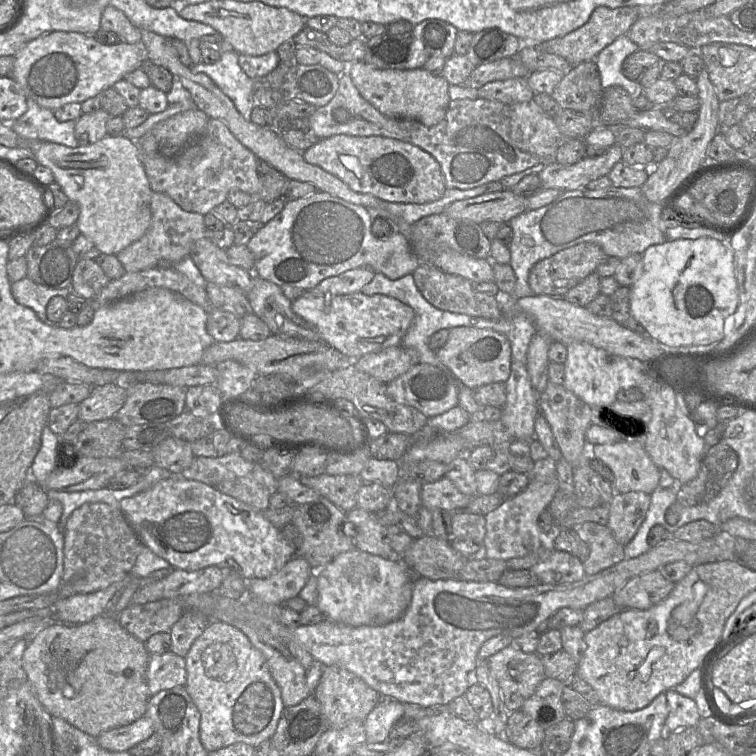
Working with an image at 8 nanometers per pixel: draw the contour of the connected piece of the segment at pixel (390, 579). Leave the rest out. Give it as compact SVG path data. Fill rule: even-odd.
M359 549L339 554L317 570L317 575L317 607L327 619L349 626L380 626L401 618L410 605L415 578L401 559L384 558Z

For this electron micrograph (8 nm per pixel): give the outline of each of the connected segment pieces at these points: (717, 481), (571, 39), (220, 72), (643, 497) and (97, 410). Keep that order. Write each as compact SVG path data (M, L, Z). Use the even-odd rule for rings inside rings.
M719 442L706 449L697 476L682 484L675 503L667 511L667 519L677 521L682 506L691 507L713 499L729 482L739 462L736 451Z
M599 6L592 12L589 20L583 26L563 37L544 41L540 43L540 47L548 53L565 58L571 66L577 66L582 62L594 60L606 46L618 37L627 35L632 25L645 11L648 10L643 10L642 7L638 6L619 8Z
M233 49L222 51L218 61L213 64L192 64L191 70L209 76L231 99L240 114L246 120L251 120L252 109L257 104L254 98L254 80L240 67L238 56Z
M643 492L615 493L609 503L607 526L620 545L625 547L636 535L646 518L650 498Z
M107 383L94 386L91 394L79 404L77 419L87 424L115 418L127 399L127 386L122 383Z

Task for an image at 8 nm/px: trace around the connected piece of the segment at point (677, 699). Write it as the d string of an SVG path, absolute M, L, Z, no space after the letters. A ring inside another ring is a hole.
M675 689L666 692L669 714L665 721L665 733L686 727L697 727L701 717L695 699L679 694Z

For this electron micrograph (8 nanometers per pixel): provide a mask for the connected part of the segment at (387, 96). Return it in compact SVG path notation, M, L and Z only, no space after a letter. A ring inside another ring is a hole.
M359 61L349 64L346 73L361 96L387 117L413 119L430 127L440 123L446 115L450 102L450 84L443 76L434 76L425 68L381 70Z

